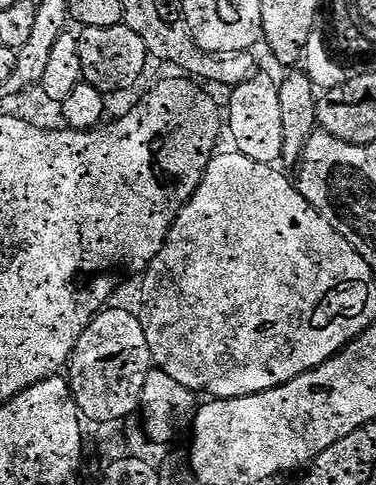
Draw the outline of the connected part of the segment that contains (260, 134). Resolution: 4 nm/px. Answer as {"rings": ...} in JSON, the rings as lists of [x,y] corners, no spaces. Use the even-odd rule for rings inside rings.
{"rings":[[[263,71],[256,72],[245,83],[230,90],[231,102],[225,105],[225,125],[231,128],[234,148],[241,155],[262,165],[275,165],[283,156],[285,127],[281,127],[281,95],[276,78]]]}

